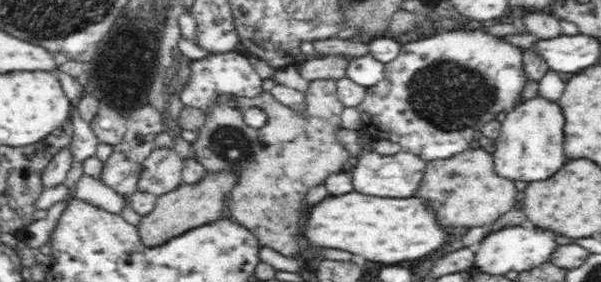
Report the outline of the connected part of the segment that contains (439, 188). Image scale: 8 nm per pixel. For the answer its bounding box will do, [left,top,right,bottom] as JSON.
[414,149,518,227]

